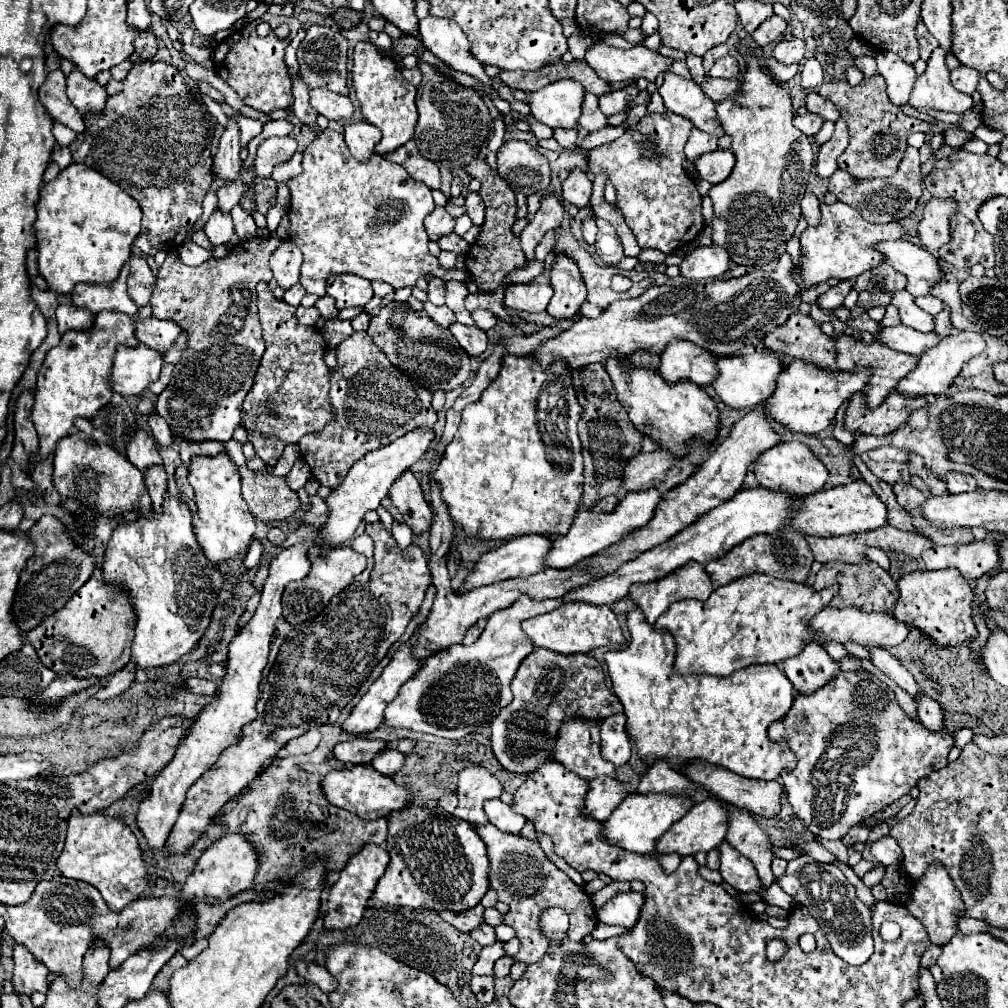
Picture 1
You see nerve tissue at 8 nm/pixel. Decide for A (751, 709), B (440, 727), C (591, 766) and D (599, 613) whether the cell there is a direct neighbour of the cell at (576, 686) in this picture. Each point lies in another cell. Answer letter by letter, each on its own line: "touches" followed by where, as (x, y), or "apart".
A: touches (618, 699)
B: touches (510, 685)
C: touches (564, 722)
D: touches (560, 654)

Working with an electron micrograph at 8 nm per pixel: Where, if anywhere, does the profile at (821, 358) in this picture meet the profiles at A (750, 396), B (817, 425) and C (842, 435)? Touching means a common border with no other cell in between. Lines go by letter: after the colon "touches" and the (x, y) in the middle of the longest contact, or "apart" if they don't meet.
A: touches (774, 352)
B: touches (812, 364)
C: apart

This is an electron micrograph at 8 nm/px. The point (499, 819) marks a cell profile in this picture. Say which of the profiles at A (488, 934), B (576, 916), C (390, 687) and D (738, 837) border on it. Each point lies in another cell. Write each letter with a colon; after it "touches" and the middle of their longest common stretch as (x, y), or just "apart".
A: apart
B: touches (502, 830)
C: apart
D: apart

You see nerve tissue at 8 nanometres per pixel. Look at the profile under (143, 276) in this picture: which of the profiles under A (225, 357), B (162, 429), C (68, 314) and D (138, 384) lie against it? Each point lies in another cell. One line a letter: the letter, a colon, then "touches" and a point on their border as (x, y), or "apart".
A: touches (152, 290)
B: apart
C: apart
D: apart

